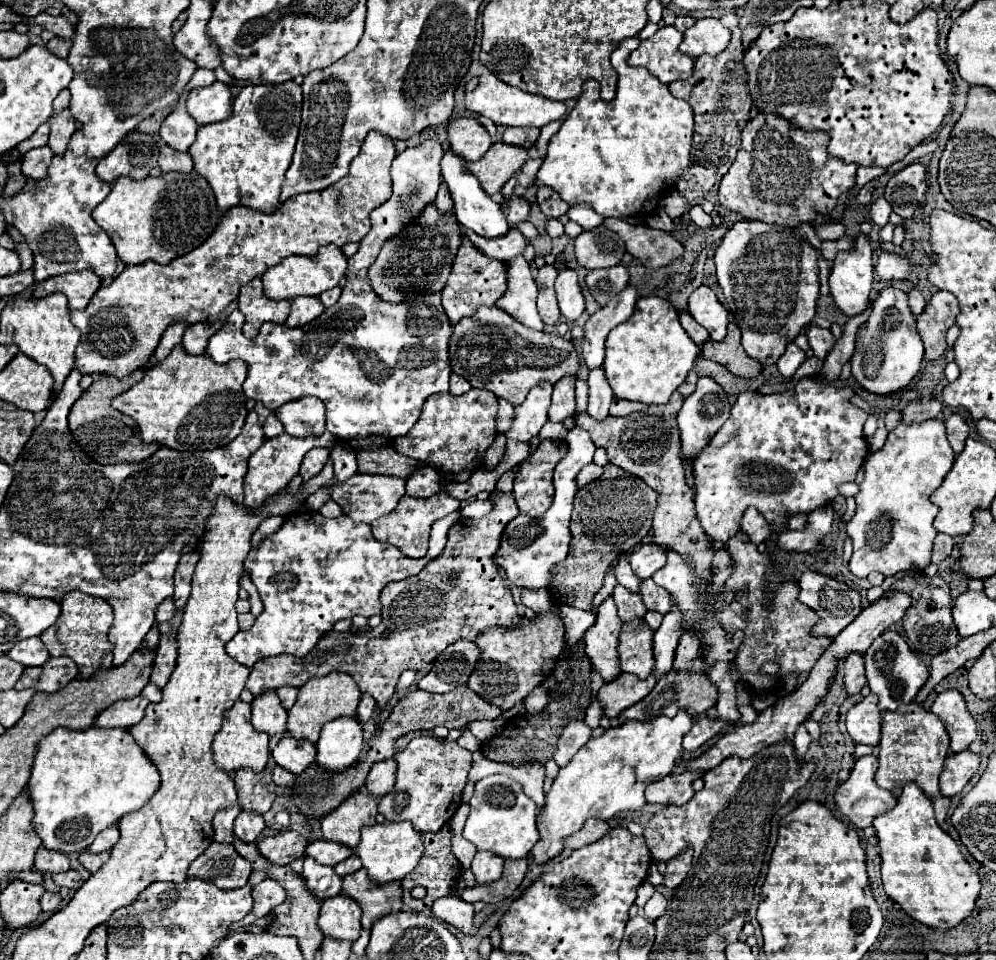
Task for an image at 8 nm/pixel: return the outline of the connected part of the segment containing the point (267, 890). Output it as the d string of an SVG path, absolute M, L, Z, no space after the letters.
M266 878L264 882L260 882L258 886L254 886L252 896L254 896L254 910L242 922L231 924L230 931L235 931L240 927L250 926L258 918L264 918L274 906L278 906L278 904L282 904L286 900L286 890L278 882L274 882L272 878Z

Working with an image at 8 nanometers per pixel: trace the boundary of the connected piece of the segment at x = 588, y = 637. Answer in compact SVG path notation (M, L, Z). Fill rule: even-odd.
M608 596L596 610L596 624L584 634L586 654L592 666L600 672L604 684L614 682L622 670L618 664L618 636L622 620L616 614L614 598Z

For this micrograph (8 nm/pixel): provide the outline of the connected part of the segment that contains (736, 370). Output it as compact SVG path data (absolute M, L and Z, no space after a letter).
M728 324L728 334L722 342L708 340L702 346L702 356L706 360L726 366L728 372L732 372L734 376L746 378L746 380L756 378L762 372L762 366L754 358L746 356L740 344L740 328L736 324Z

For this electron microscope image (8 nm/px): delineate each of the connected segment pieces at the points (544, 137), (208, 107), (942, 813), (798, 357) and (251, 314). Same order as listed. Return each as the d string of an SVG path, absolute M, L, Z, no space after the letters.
M565 115L562 118L558 119L554 122L551 122L550 124L541 128L540 136L536 142L536 144L539 148L539 151L540 151L540 158L544 158L546 156L547 145L548 145L550 139L559 130L562 123L565 121L566 117L567 116Z
M214 82L204 88L194 88L188 94L186 108L188 114L198 122L198 126L206 126L210 122L220 122L230 116L232 92L226 84Z
M936 796L934 798L934 810L936 810L936 820L938 824L942 824L948 816L948 810L950 810L950 798L944 798L944 796Z
M790 342L788 346L786 346L786 352L780 356L780 360L776 362L776 368L778 368L778 372L780 372L780 376L782 378L792 378L794 376L794 372L800 368L800 364L806 360L806 354L804 354L804 350L800 350L794 342Z
M254 278L250 284L242 286L242 292L238 296L238 306L246 316L246 324L242 328L246 338L256 338L264 322L284 324L290 314L290 302L270 300L264 294L260 278Z

